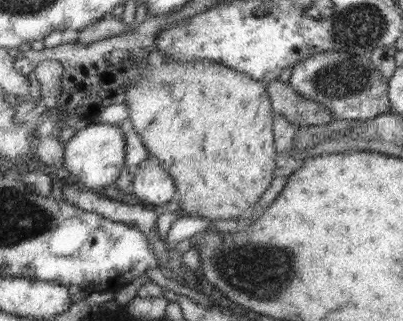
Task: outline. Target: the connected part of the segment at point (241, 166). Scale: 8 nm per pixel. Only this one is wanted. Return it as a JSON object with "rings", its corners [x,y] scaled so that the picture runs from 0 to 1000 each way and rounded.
{"rings":[[[372,156],[370,181],[360,190],[360,231],[335,237],[335,249],[325,255],[325,268],[310,280],[310,330],[323,340],[323,364],[318,368],[335,411],[370,470],[372,483],[387,489],[402,514],[402,523],[429,555],[437,604],[444,607],[444,648],[459,673],[501,676],[519,688],[533,692],[541,682],[586,682],[598,688],[598,713],[603,695],[613,695],[623,676],[638,670],[633,639],[643,632],[648,607],[667,589],[672,564],[680,558],[685,530],[682,492],[685,458],[677,427],[677,377],[680,346],[675,343],[672,312],[663,293],[663,271],[648,252],[618,243],[573,212],[533,199],[533,190],[442,190],[404,187],[404,174],[387,156]]]}

